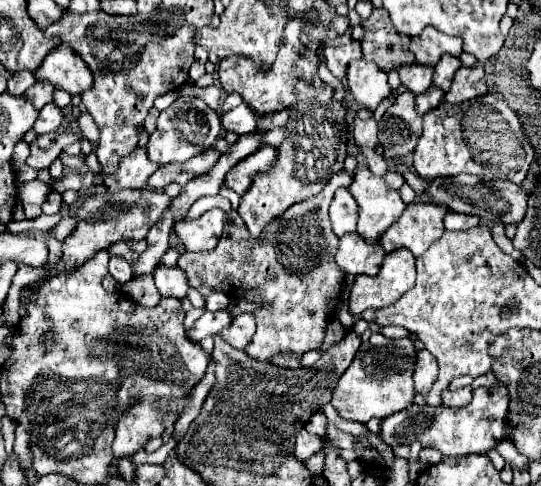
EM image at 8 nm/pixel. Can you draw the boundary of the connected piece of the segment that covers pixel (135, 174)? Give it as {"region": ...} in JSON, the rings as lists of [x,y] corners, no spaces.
{"region":[[[136,148],[132,154],[120,160],[120,168],[108,176],[106,188],[110,192],[124,190],[124,188],[146,188],[146,180],[158,170],[158,164],[148,160],[146,148]]]}

